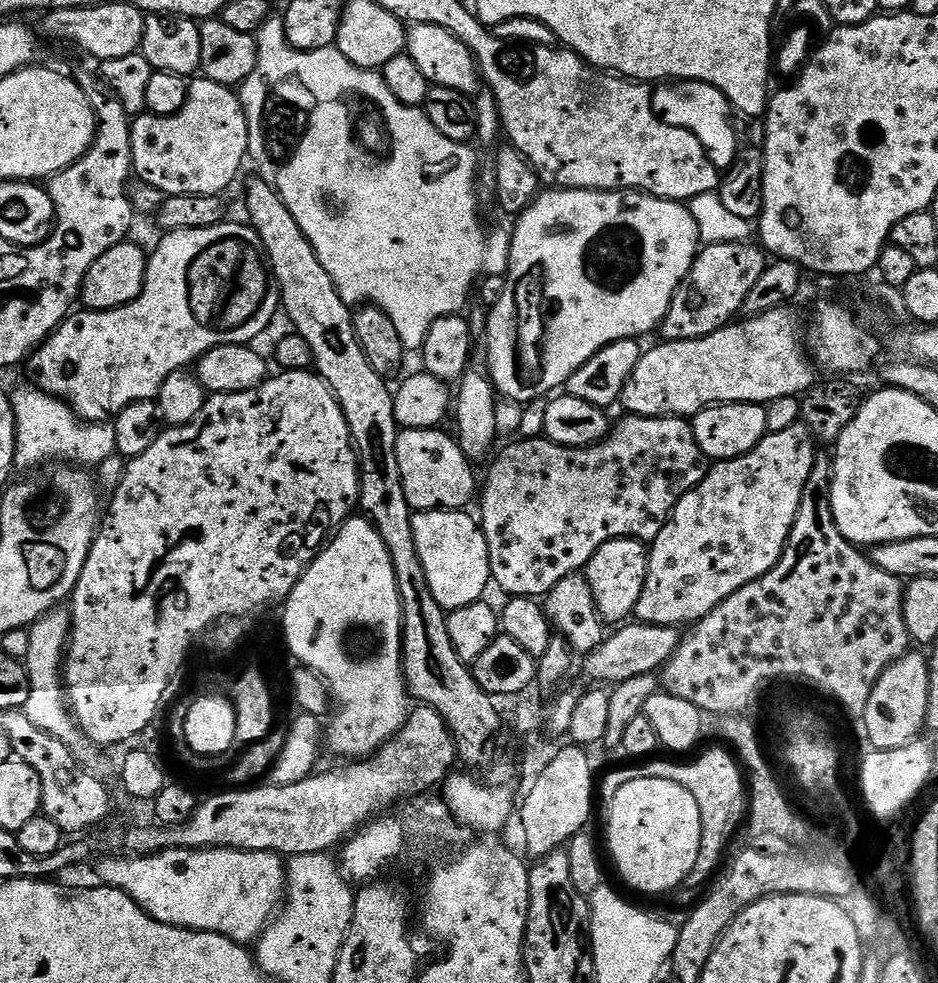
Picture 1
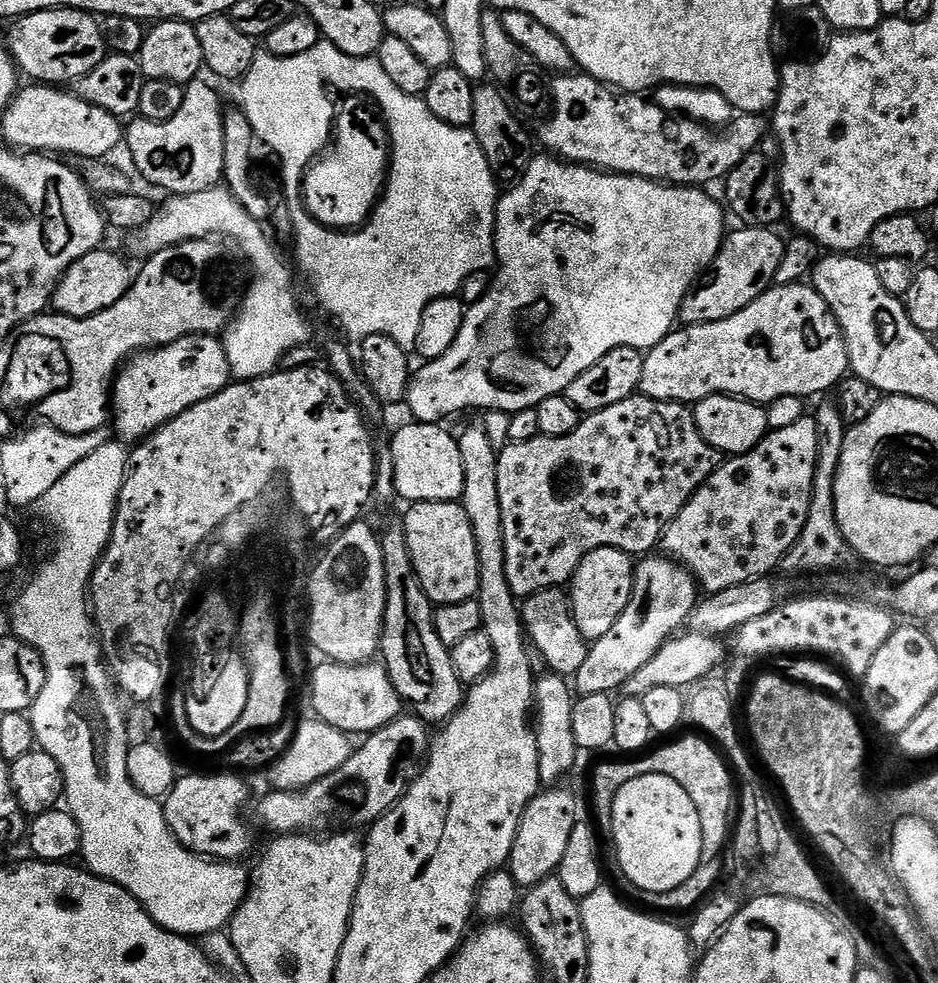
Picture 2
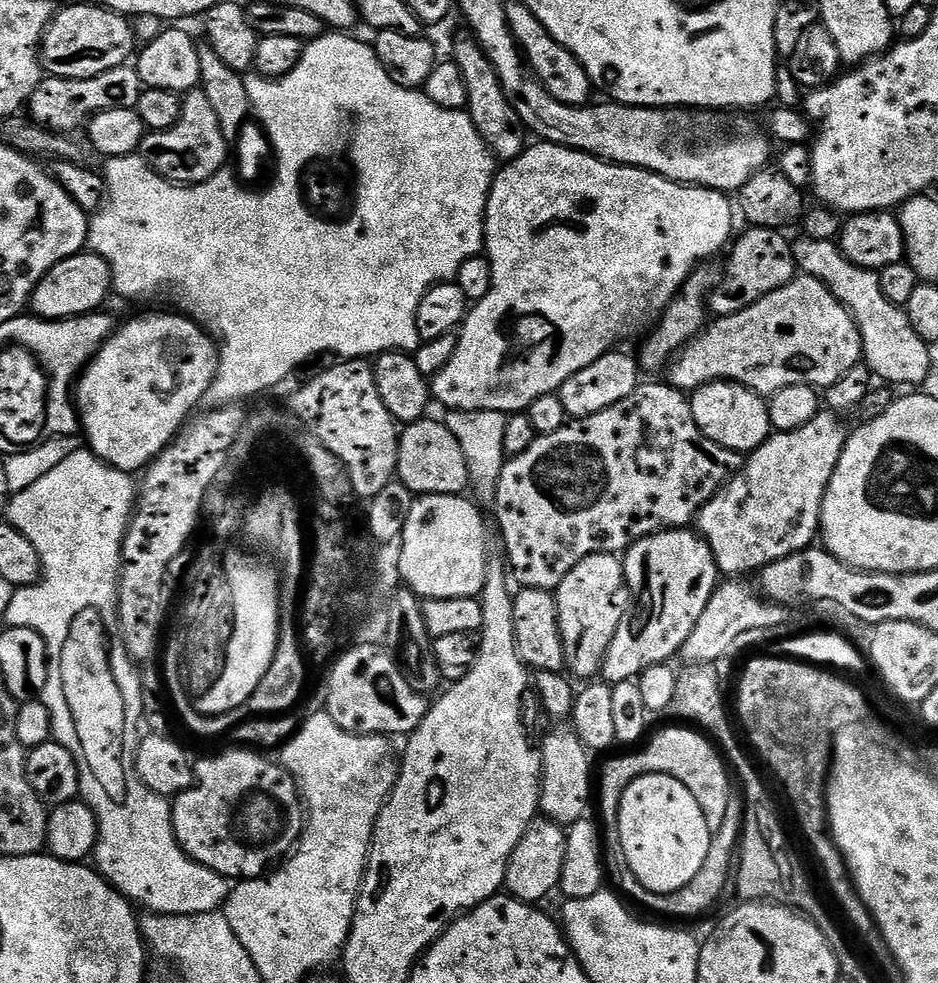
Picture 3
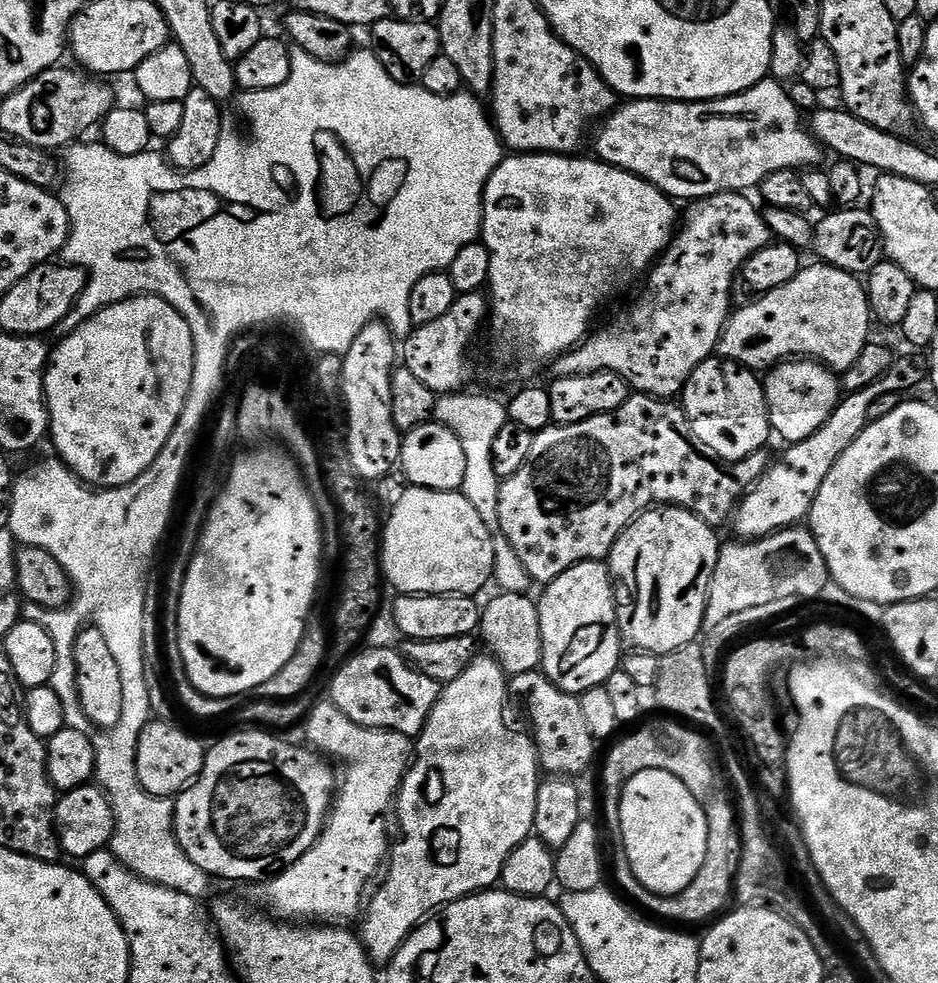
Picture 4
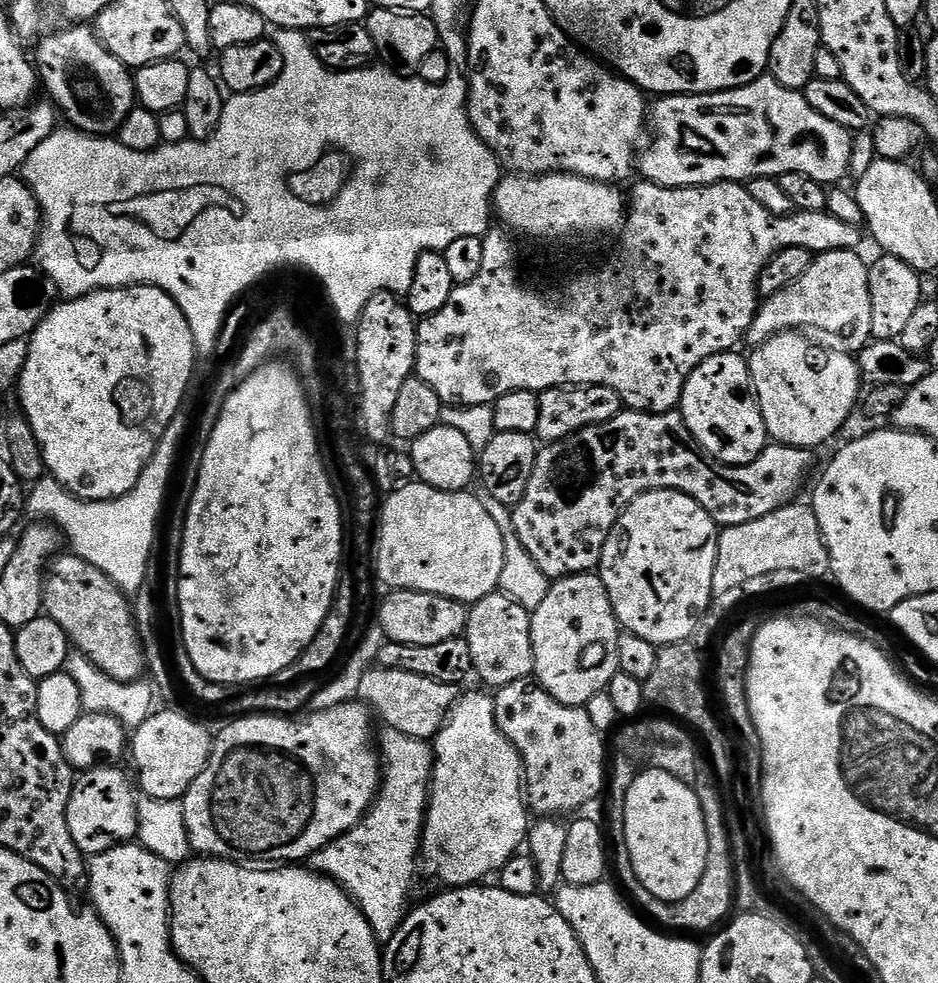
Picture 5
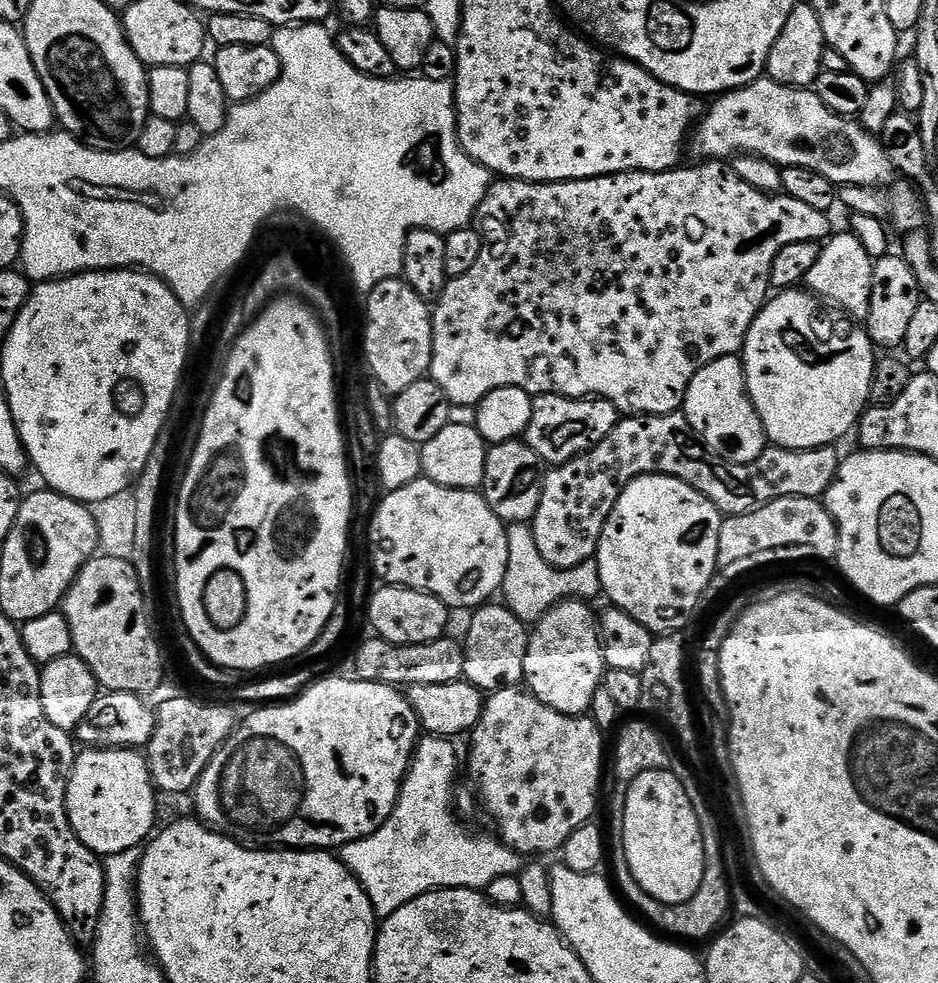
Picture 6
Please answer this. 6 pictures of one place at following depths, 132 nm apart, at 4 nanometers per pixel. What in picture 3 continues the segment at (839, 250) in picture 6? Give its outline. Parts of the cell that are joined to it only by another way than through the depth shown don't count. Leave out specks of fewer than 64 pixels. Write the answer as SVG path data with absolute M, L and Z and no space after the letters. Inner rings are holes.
M800 274L746 310L713 319L699 336L680 349L667 369L666 380L685 394L691 394L714 380L731 380L733 384L741 384L751 392L759 392L761 396L770 398L778 390L799 384L809 384L817 390L829 388L861 363L863 351L860 331L852 313L838 302L838 298L834 298L825 284L813 276Z

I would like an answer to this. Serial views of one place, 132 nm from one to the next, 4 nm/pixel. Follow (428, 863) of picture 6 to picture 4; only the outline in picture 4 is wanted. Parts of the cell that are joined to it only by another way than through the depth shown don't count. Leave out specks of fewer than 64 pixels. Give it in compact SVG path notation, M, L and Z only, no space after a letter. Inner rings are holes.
M331 702L313 703L307 724L307 743L315 751L348 764L344 781L339 781L335 789L328 821L314 846L302 858L281 867L260 886L265 888L258 889L256 896L264 900L267 911L280 922L348 922L344 920L361 915L364 887L379 868L381 871L389 855L388 816L390 820L400 784L414 755L414 740L385 728L364 728L346 718Z

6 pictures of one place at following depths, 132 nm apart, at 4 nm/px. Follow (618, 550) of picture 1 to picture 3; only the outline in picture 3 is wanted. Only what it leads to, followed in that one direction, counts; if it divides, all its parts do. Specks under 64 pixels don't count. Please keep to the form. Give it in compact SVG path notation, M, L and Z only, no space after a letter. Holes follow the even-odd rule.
M616 554L588 556L562 578L554 595L564 647L564 667L573 677L595 677L604 664L606 650L612 645L618 622L628 615L628 605L632 603L621 557Z

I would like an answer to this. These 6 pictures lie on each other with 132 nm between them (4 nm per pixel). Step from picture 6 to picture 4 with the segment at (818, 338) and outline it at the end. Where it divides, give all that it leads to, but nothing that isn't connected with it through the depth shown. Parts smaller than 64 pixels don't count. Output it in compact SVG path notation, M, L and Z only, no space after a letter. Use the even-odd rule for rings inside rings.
M792 358L776 365L763 377L762 383L772 432L780 435L788 444L810 438L810 434L814 434L814 430L818 430L818 426L830 418L842 399L840 381L832 369L811 358Z

